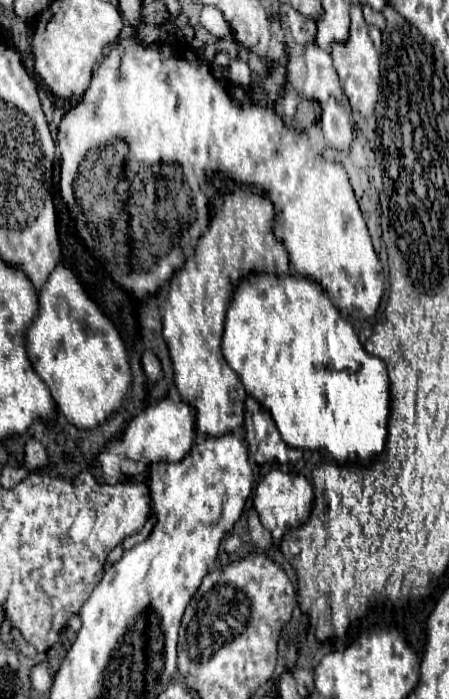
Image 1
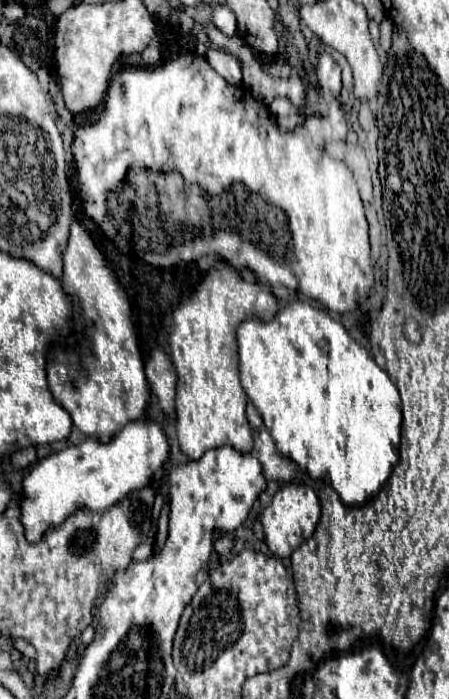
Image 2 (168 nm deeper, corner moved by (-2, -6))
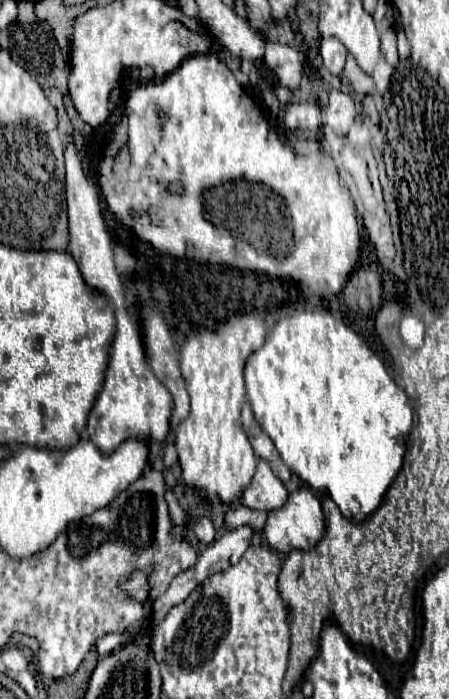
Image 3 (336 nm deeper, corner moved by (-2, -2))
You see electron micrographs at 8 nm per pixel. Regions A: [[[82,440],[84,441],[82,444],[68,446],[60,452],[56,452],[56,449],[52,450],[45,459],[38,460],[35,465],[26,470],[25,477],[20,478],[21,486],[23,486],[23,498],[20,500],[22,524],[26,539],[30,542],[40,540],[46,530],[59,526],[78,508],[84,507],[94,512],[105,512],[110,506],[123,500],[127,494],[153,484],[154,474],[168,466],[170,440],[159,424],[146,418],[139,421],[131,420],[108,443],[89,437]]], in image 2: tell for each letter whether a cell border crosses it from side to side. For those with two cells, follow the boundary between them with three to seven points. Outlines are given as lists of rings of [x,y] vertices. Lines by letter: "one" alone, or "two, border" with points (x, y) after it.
A: one

